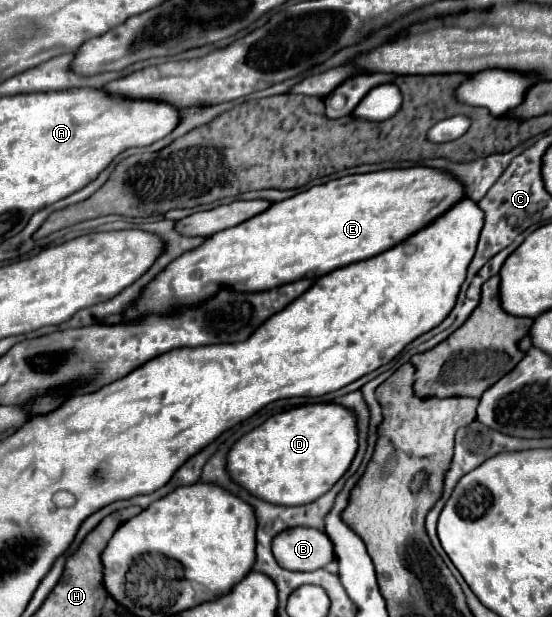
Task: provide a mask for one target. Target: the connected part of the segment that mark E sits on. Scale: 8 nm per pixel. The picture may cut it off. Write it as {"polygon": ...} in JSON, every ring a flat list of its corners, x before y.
{"polygon":[[408,167,408,169,384,169,364,175,348,175,324,185,310,187,290,199,272,203,264,213,208,237,198,249,192,249,172,261,144,291,136,305,126,309,126,321,138,319,150,307,170,307,170,303,194,303,202,295,214,295,222,283,238,287,238,291,262,291,262,287,278,287,278,283,290,283,290,279,302,279,302,275,326,275,344,265,380,255,394,245,402,243,416,231,430,225,444,215,460,199,466,197,464,185,448,171,432,167]]}

